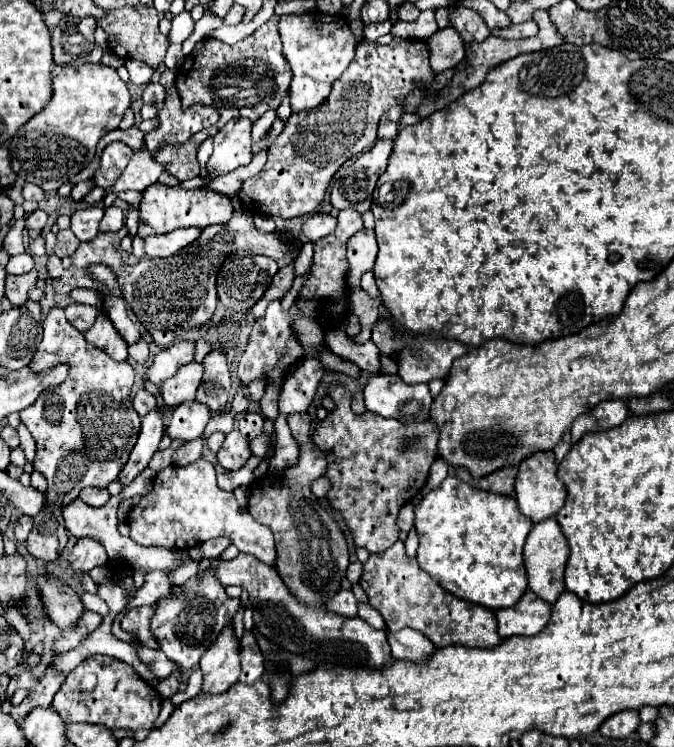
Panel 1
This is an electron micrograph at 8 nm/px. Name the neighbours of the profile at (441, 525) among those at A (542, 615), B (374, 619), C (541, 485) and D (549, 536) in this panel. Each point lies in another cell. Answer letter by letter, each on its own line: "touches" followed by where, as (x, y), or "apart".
A: touches (513, 604)
B: apart
C: touches (521, 512)
D: touches (522, 557)

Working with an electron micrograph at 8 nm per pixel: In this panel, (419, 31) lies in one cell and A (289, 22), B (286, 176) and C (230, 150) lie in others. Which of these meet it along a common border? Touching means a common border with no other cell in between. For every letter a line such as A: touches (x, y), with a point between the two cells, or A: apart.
A: apart
B: touches (409, 39)
C: apart

